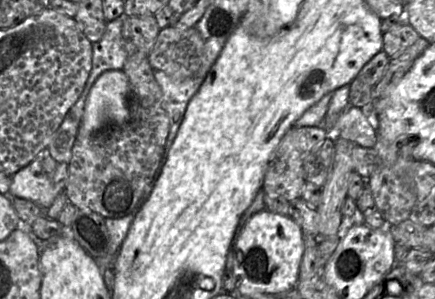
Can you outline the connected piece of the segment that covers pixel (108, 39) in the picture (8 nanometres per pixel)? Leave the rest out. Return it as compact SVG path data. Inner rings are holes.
M123 16L107 22L102 38L92 44L92 68L82 96L87 96L97 78L107 70L122 70L128 58L122 36Z

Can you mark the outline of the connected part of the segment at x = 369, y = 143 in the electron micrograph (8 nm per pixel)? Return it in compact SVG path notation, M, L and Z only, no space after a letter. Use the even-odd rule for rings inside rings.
M348 106L333 123L333 135L365 148L373 148L377 132L361 108Z

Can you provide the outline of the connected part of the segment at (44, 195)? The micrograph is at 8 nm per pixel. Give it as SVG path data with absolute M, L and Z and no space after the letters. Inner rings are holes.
M41 151L30 164L12 176L8 196L30 200L47 210L60 192L53 185L52 175L44 171L43 158Z

